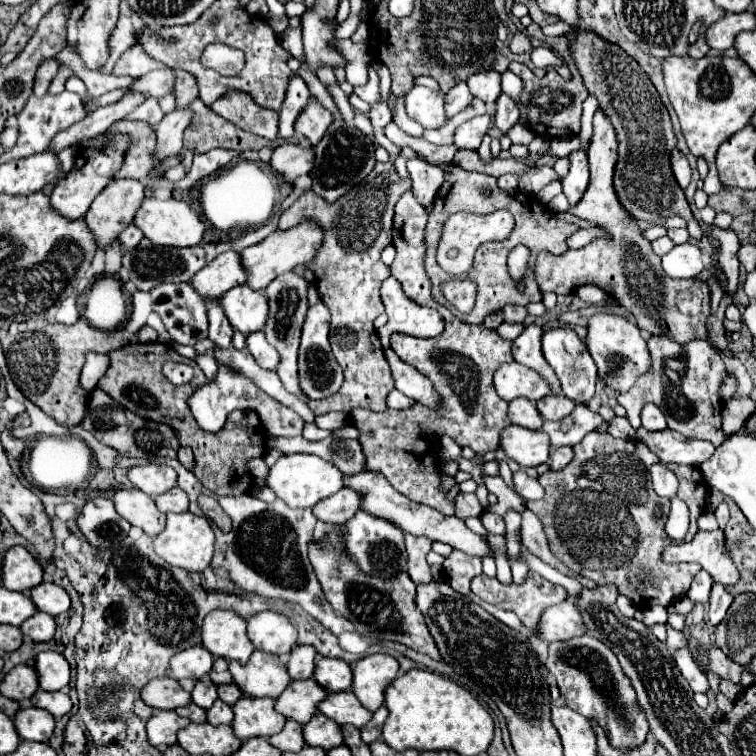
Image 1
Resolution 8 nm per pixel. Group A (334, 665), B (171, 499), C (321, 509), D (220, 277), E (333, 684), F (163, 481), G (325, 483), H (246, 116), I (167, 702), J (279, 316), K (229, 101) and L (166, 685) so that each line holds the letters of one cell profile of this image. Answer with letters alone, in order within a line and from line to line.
A E
B
C
D
F
G
H K
I L
J

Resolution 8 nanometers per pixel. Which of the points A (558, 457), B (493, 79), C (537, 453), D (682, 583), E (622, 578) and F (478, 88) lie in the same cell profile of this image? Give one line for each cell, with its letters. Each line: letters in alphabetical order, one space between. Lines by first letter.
A
B F
C
D E

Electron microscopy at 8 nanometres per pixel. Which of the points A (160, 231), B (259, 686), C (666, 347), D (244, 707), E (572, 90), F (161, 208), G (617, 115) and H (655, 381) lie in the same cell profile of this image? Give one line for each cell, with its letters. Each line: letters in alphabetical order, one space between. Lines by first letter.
A F
B
C H
D
E
G

